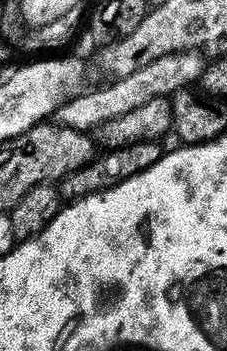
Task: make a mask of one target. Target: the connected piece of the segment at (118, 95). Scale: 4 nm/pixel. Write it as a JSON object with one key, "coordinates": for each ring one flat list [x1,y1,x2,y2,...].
{"coordinates":[[184,51,167,55,125,79,112,82,113,85,105,89,93,91,81,97,74,96,57,110,56,122,60,126,90,132,102,127,109,120,115,120,119,116,124,116,125,113,132,112,133,109,139,109,141,105,151,100,174,96,179,90,184,90,191,85,191,82,193,84,198,82,207,68,207,60,205,61,203,56,195,52]]}

